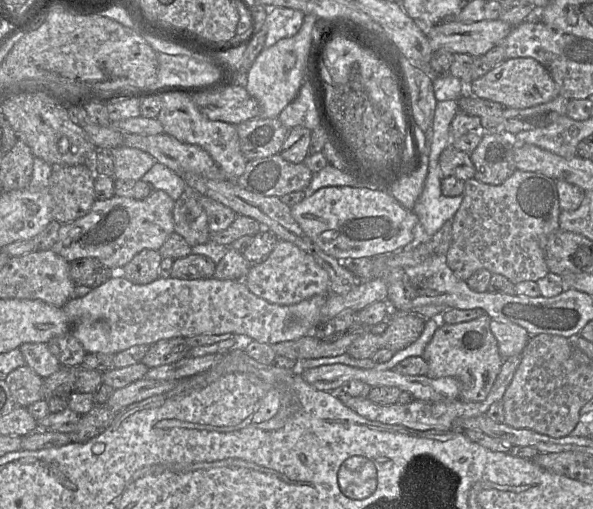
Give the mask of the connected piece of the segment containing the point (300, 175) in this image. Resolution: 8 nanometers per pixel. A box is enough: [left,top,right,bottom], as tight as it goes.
[234,154,313,197]

